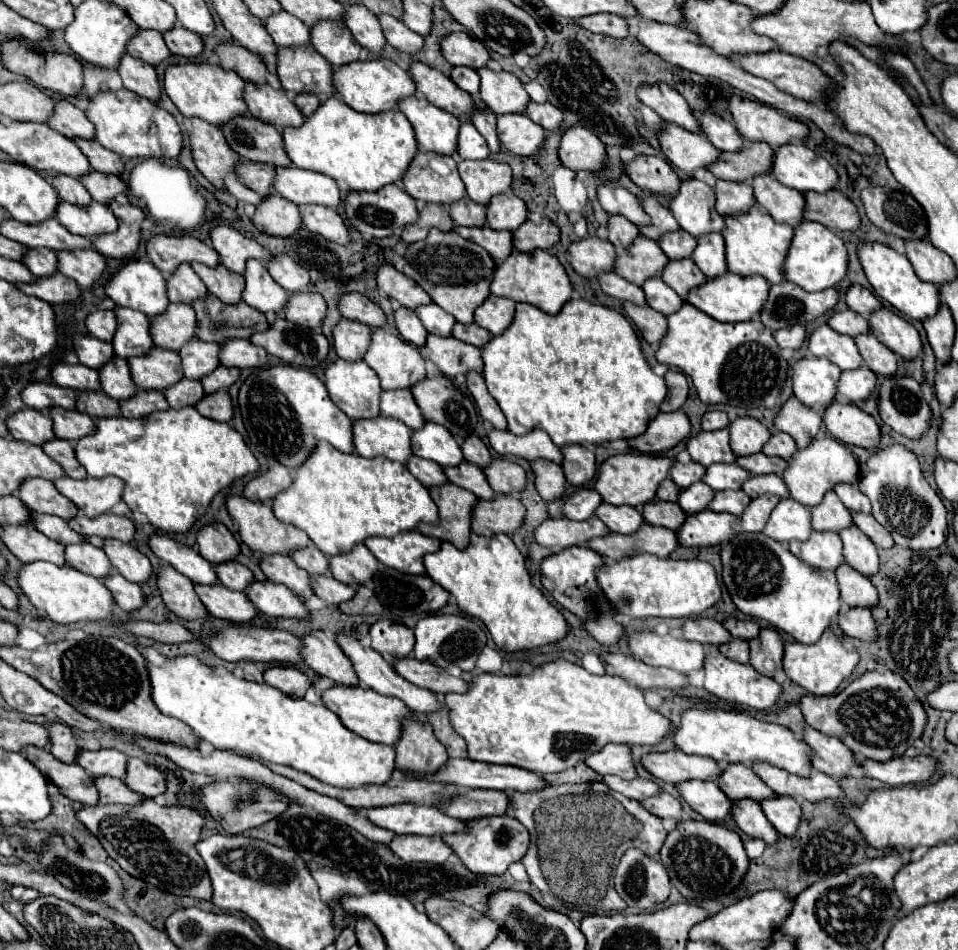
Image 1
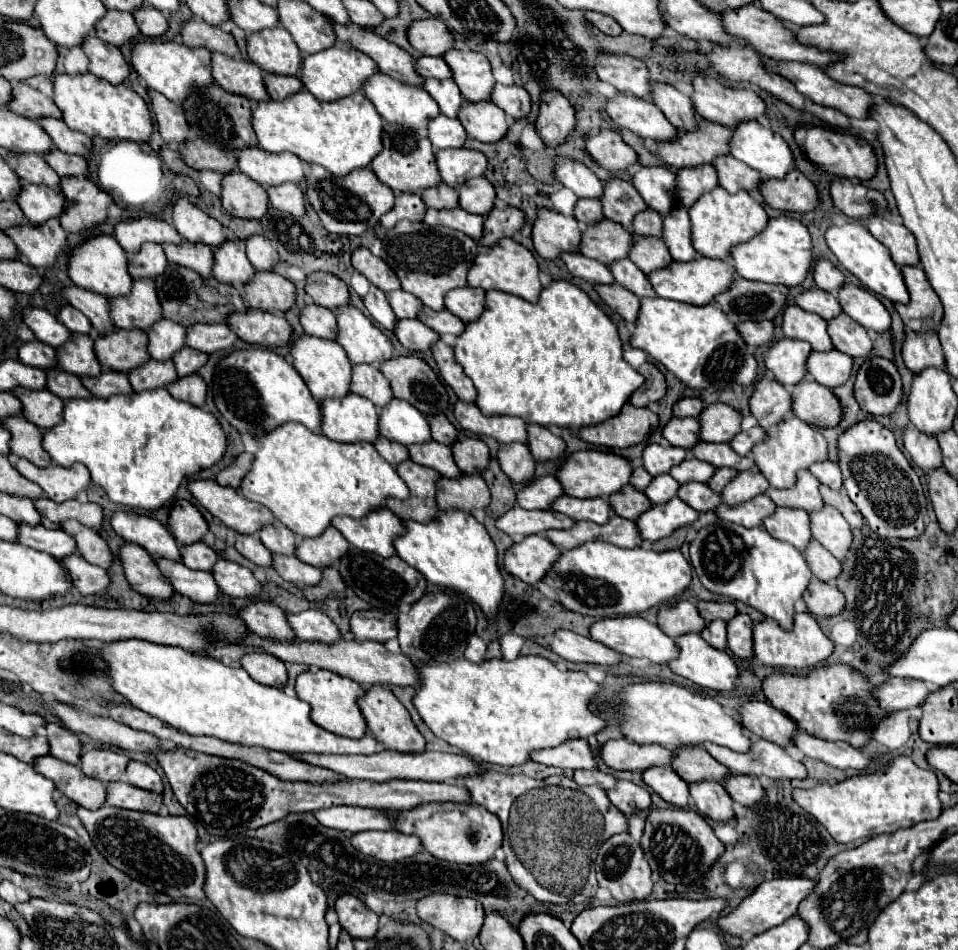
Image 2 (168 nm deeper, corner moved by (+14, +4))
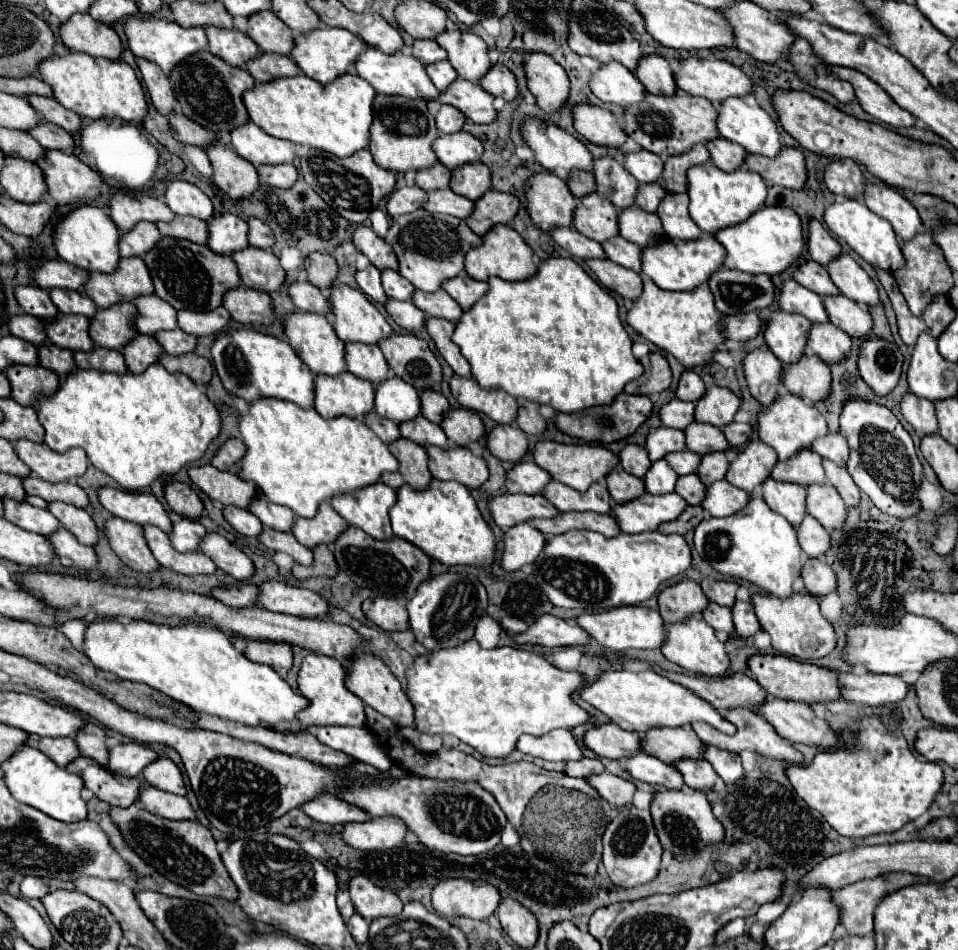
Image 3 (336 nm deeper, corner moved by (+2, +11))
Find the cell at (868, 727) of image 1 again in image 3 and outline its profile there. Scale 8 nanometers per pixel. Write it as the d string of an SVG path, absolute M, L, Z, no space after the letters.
M753 655L749 659L749 669L751 669L751 673L755 673L755 679L759 681L759 685L777 699L801 701L807 705L841 699L841 689L837 683L839 671L829 669L829 667L801 663L801 661L795 661L785 655Z

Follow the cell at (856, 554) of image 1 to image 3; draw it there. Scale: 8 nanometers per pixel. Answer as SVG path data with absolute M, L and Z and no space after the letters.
M829 483L807 487L807 513L829 531L843 529L847 521L847 505Z

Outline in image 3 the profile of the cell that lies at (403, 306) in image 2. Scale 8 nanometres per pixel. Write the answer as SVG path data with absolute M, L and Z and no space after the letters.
M383 271L381 273L381 281L383 281L383 289L391 299L397 301L411 301L413 299L413 285L409 285L409 281L405 281L397 271Z

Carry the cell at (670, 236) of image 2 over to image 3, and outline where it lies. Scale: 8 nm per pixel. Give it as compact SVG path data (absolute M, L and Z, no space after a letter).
M667 193L661 201L657 215L669 237L695 241L701 237L701 229L689 217L689 197L685 193Z

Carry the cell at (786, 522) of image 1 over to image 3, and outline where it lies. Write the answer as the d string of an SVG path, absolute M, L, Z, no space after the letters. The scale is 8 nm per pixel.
M717 481L709 485L707 497L701 503L701 507L709 511L713 517L727 517L747 507L749 501L751 501L751 493L737 489L727 481Z

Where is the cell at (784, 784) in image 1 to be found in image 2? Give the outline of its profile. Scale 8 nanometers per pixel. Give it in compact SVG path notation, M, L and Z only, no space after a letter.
M755 740L749 752L733 752L729 748L717 748L717 744L701 744L717 762L725 764L735 774L753 774L759 778L793 780L805 778L805 766L785 754L785 750L767 740Z

